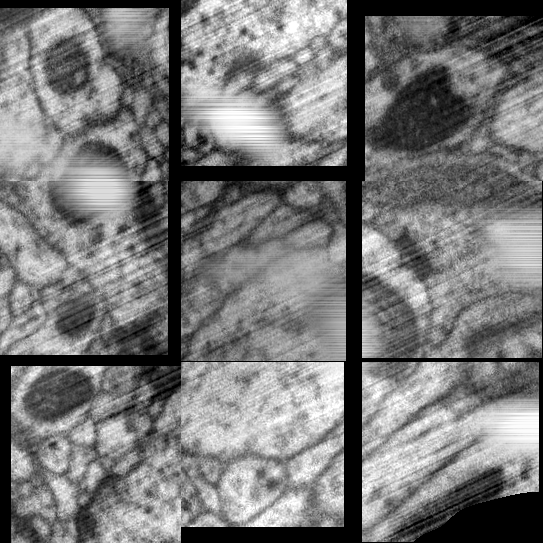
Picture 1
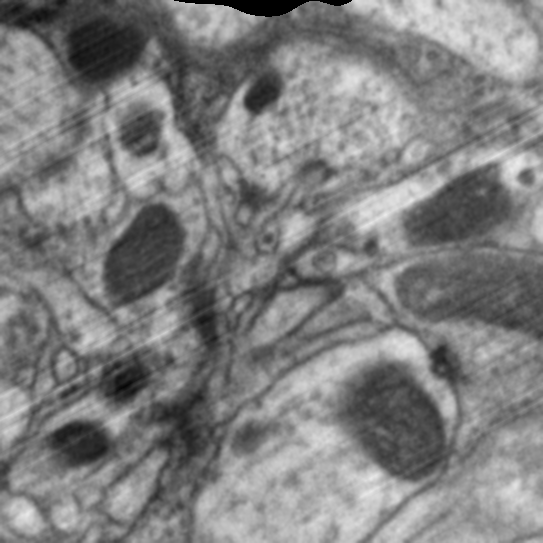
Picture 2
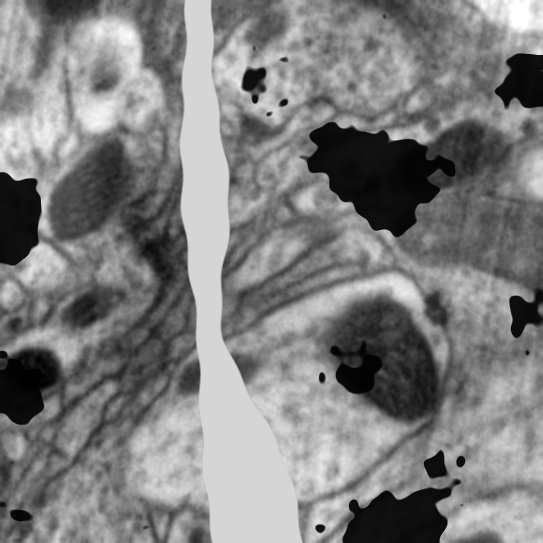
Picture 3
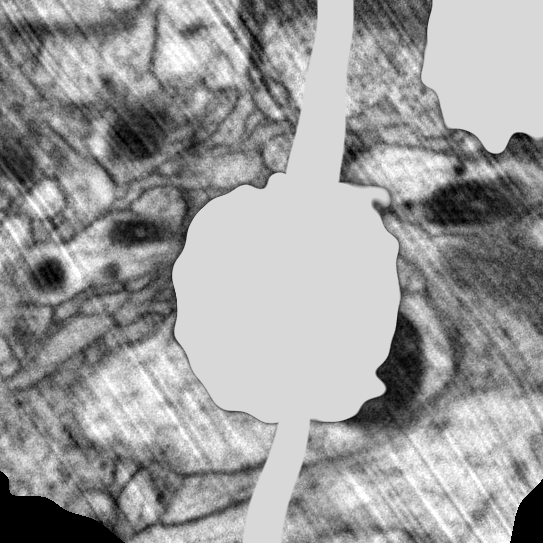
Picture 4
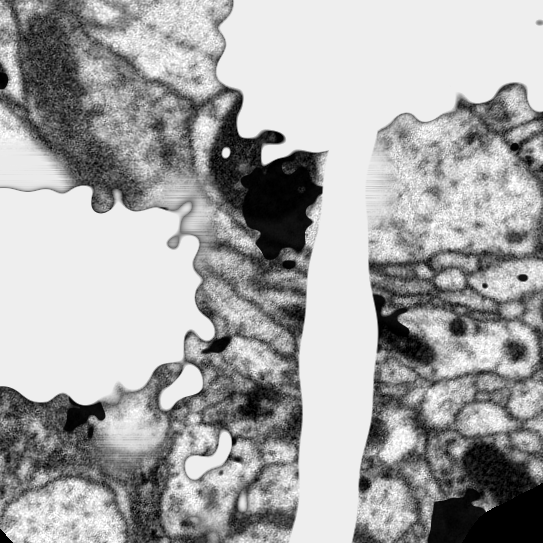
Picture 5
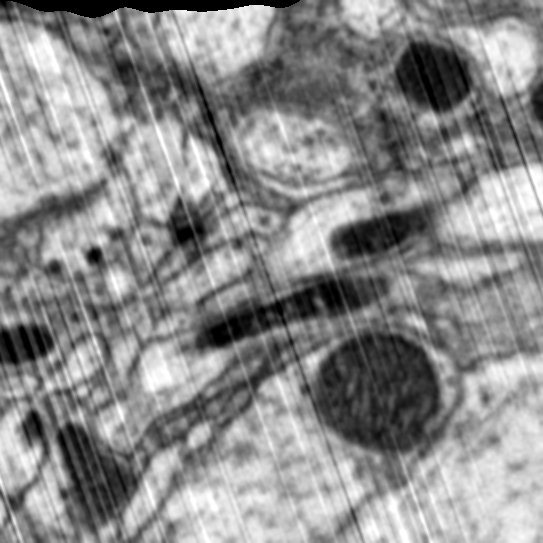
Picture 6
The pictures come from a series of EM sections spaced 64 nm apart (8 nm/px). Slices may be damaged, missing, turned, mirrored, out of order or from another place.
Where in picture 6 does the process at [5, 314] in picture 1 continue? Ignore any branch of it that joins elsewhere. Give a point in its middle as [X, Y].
[83, 483]

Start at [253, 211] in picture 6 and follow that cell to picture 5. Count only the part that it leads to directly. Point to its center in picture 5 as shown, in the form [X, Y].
[193, 345]

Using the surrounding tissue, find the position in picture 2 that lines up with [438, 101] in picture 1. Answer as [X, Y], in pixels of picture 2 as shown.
[490, 195]

